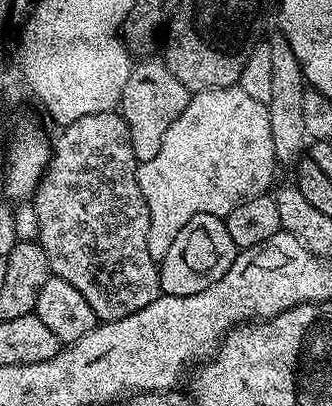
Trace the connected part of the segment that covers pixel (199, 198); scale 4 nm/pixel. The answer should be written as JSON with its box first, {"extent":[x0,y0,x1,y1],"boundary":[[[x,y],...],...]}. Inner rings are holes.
{"extent":[138,45,279,263],"boundary":[[[258,45],[243,68],[239,85],[194,93],[187,108],[183,108],[183,116],[179,116],[179,120],[167,128],[167,136],[163,136],[159,152],[153,159],[138,165],[139,188],[143,192],[149,213],[147,252],[151,252],[157,263],[164,260],[175,236],[179,235],[192,217],[210,214],[224,219],[240,202],[270,193],[274,185],[273,173],[279,170],[275,143],[271,141],[269,107],[266,105],[271,100],[271,73],[271,52],[268,45]]]}

